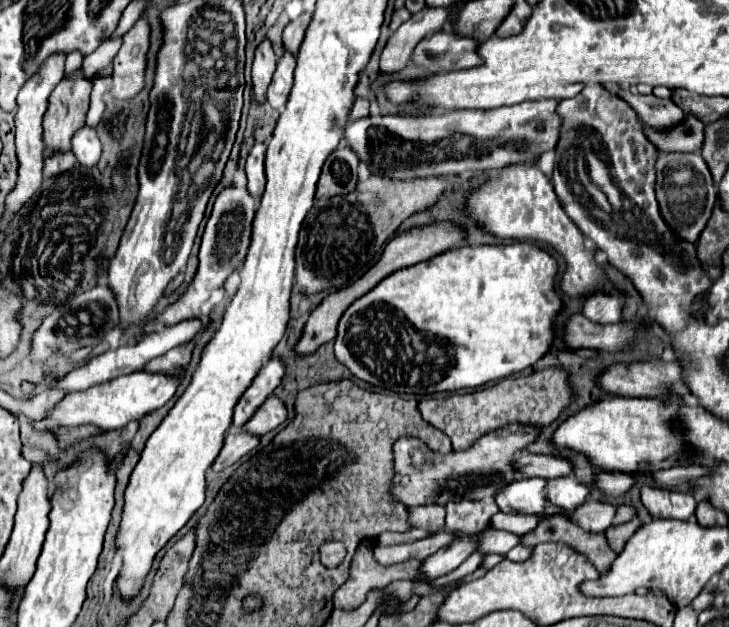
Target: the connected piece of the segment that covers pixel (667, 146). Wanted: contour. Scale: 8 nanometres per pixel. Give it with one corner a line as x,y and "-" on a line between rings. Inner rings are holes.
686,115
682,123
668,127
668,129
652,129
644,125
646,139
658,149
658,151
698,151
704,143
704,123
696,119
694,115

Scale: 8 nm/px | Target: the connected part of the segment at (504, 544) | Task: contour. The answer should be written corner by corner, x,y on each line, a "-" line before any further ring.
487,528
480,533
478,540
478,553
496,553
505,555
520,543
520,537
506,530

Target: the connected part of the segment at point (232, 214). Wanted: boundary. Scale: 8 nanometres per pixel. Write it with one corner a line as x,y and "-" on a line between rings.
226,187
218,193
216,201
214,201
214,209
210,213
210,219
206,223
204,235
202,235
202,245
198,251
198,271
192,279
192,283
186,287
186,291
176,299
176,303
170,303
160,315
150,317
150,321
142,327
142,335
146,337
150,333
154,333
160,327
168,327
186,319
202,319
202,305
210,299
210,293
214,289
220,289
228,275
242,265
246,253
248,253
248,245
250,245
250,235
252,235
252,221
254,221
254,213
256,213
256,199
248,193
246,187

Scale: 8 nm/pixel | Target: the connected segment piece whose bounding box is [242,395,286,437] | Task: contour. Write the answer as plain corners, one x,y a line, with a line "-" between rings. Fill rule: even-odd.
270,395
258,409
256,413
242,425
242,431
252,433
252,435
266,435
268,431
276,429
280,423
286,421
286,407
276,395

